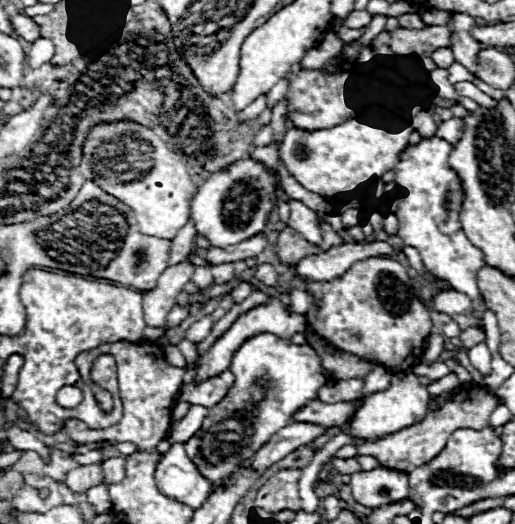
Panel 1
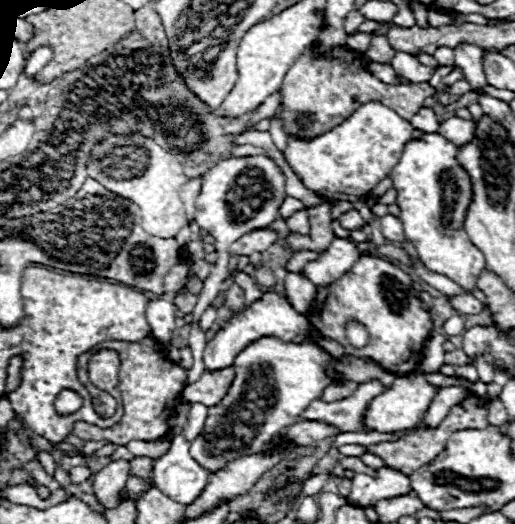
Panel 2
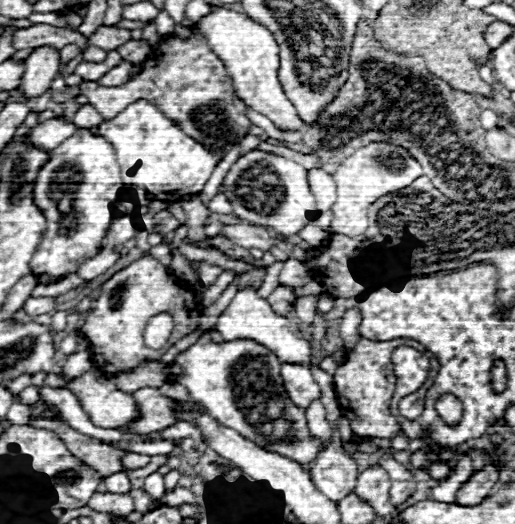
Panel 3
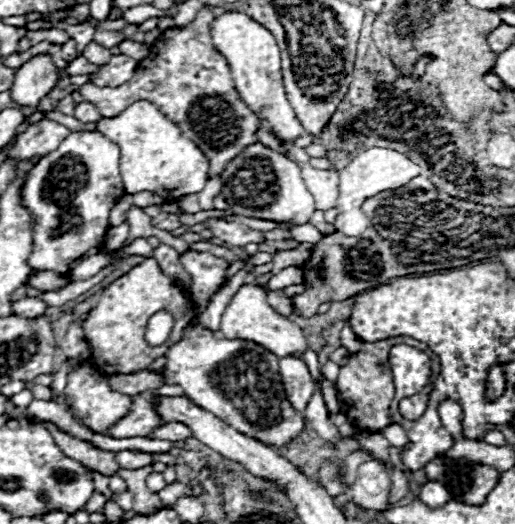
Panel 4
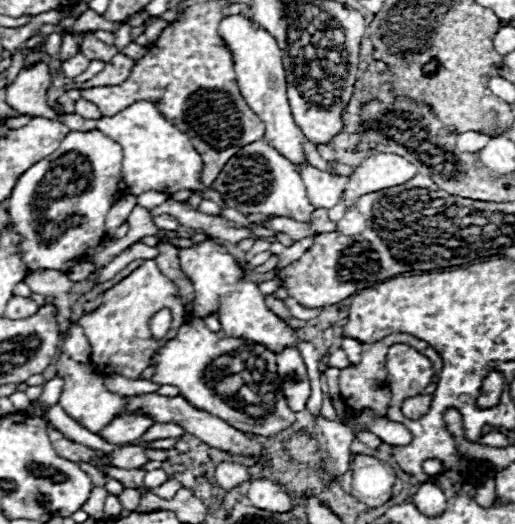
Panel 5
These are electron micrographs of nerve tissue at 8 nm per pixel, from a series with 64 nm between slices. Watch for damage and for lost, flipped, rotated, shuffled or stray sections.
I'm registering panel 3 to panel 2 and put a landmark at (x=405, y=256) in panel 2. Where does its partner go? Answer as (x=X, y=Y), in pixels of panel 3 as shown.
(x=109, y=256)

